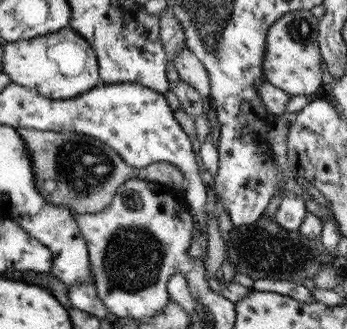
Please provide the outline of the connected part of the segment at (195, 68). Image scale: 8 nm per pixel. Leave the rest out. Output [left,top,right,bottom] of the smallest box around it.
[173,50,209,97]

